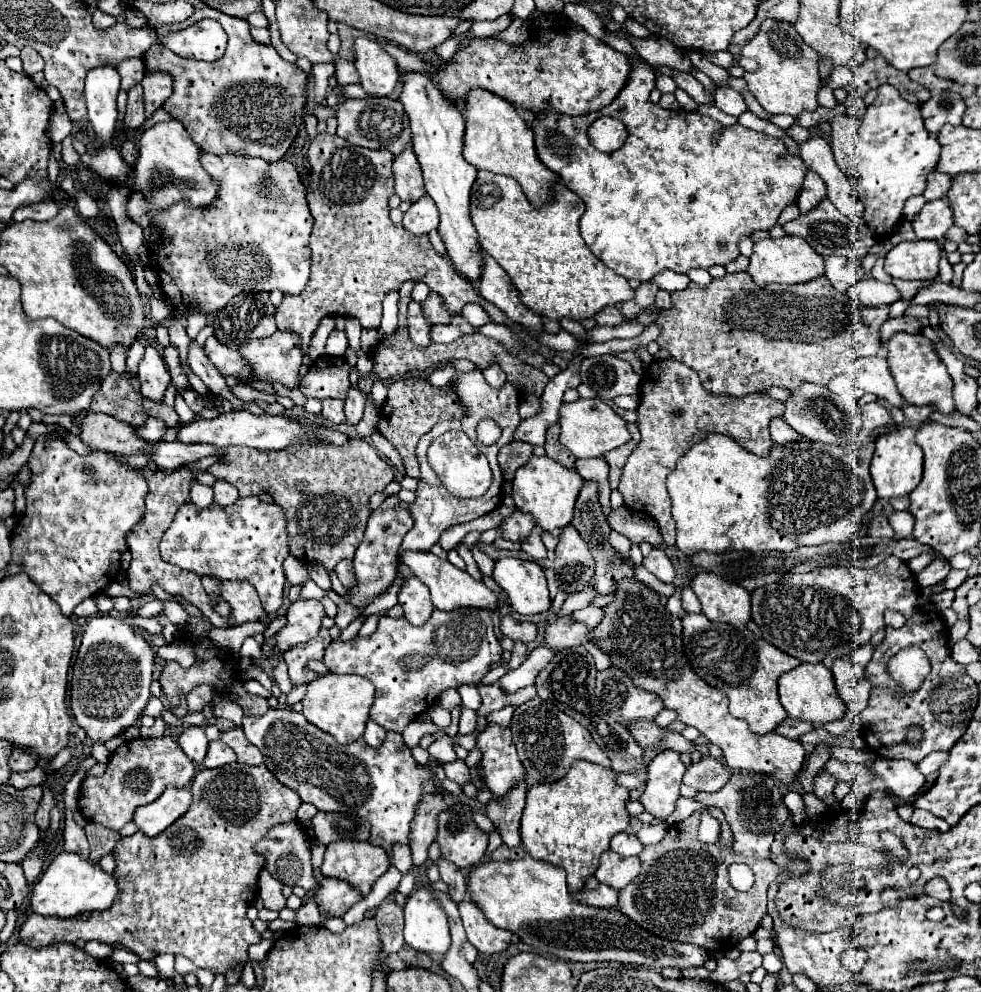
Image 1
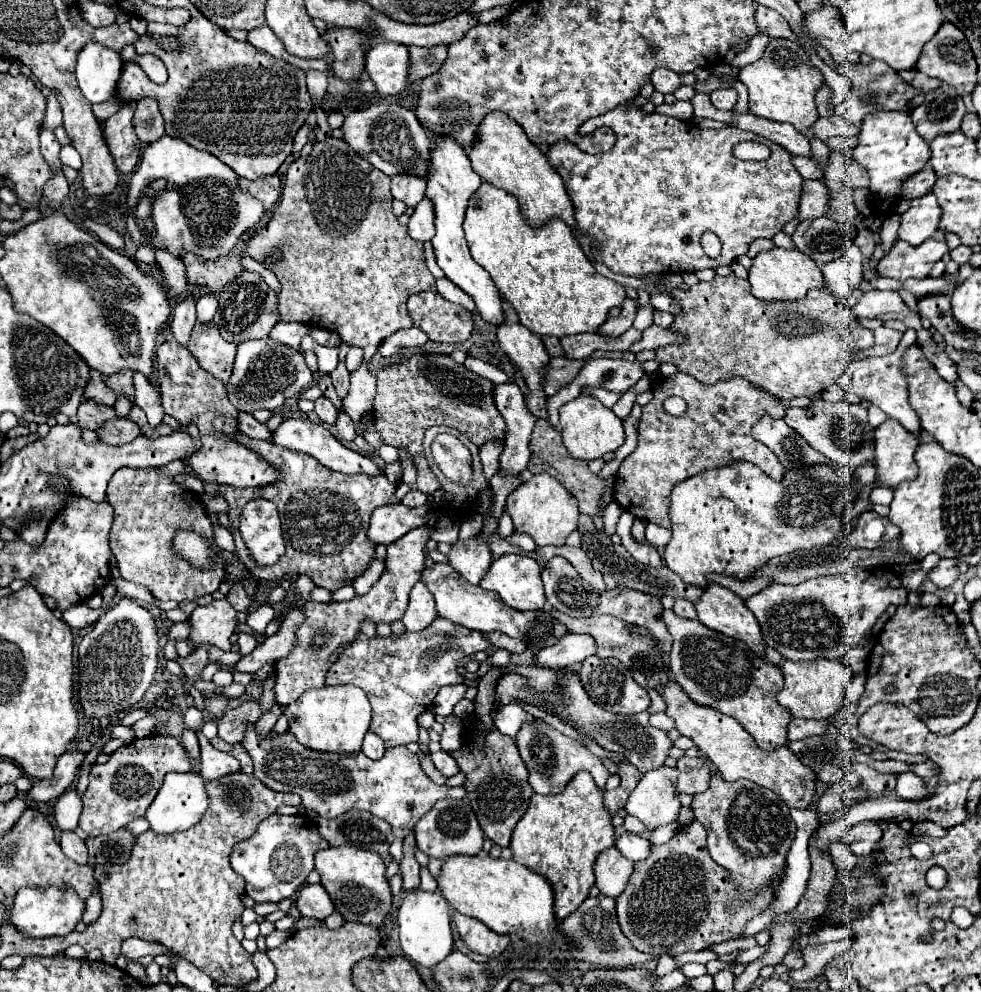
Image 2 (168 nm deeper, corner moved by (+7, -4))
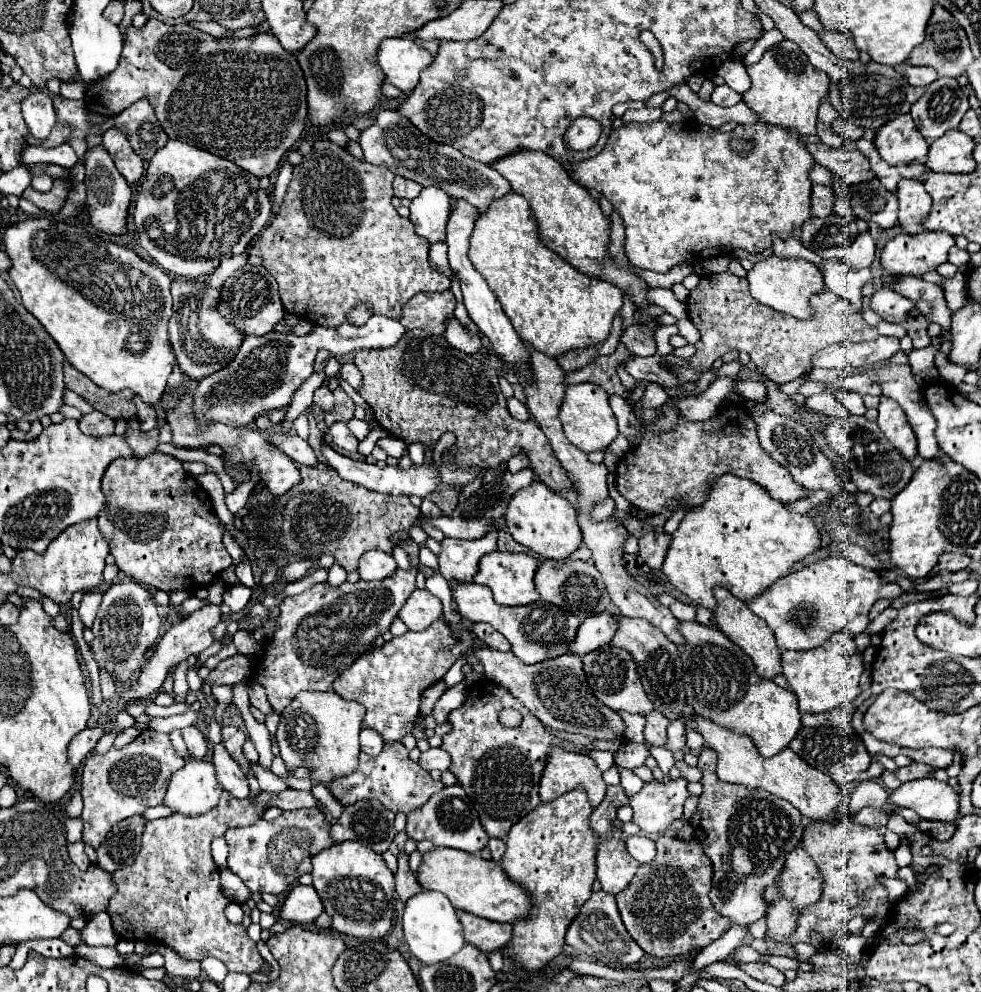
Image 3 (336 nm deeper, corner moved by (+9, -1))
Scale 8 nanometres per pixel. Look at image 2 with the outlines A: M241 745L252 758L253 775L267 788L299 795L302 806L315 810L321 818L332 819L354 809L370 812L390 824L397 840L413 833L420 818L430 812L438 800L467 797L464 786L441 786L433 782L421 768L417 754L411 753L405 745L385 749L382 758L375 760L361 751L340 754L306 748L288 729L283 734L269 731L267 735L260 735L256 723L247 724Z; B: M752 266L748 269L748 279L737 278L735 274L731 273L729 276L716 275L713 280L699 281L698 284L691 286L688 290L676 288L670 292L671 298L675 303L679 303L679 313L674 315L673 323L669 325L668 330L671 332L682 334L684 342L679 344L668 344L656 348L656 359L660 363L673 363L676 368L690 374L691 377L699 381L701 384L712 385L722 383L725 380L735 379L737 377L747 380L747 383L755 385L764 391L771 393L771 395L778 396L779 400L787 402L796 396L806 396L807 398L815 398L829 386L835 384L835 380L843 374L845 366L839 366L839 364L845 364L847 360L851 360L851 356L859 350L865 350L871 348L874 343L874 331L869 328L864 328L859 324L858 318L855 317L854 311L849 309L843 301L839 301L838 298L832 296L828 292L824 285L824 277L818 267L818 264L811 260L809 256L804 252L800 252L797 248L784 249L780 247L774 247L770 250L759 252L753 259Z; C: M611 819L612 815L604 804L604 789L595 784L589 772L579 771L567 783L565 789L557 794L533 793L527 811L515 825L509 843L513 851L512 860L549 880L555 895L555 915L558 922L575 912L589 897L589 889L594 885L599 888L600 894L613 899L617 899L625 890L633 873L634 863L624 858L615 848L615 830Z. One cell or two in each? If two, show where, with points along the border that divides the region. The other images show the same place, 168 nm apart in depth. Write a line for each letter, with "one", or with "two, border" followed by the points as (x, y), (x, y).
A: one
B: two, border (748, 279), (750, 292), (760, 299), (768, 300), (799, 299), (811, 288), (824, 286)
C: two, border (613, 846), (607, 847), (596, 857), (592, 865), (595, 878), (594, 884)

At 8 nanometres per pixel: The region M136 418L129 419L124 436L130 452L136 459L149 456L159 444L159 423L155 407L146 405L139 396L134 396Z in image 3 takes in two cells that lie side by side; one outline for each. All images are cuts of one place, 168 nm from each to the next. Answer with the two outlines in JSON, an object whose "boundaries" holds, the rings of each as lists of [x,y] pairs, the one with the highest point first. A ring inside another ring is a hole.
{"boundaries":[[[[134,396],[136,406],[136,418],[139,421],[141,432],[149,432],[159,427],[155,407],[146,405],[139,396]]],[[[137,418],[129,419],[124,436],[129,445],[130,452],[133,453],[132,456],[136,457],[136,459],[142,459],[142,457],[154,453],[155,447],[159,444],[159,432],[159,427],[147,433],[141,432]]]]}

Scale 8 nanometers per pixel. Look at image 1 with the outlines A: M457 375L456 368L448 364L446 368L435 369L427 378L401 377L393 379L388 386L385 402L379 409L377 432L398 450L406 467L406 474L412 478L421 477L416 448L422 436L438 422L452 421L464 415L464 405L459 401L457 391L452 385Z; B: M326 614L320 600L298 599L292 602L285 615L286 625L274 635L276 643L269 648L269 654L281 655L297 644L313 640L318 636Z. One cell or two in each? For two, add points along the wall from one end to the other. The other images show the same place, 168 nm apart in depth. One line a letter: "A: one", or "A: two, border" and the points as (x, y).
A: two, border (426, 379), (435, 386), (451, 384)
B: one

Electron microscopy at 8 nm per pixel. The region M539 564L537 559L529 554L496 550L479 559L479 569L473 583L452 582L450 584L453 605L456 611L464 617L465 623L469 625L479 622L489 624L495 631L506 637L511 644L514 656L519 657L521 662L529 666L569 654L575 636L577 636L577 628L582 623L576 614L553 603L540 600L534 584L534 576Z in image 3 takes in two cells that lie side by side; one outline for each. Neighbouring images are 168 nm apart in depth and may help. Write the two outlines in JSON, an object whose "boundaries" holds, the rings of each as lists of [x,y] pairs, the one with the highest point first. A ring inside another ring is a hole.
{"boundaries":[[[[499,550],[487,553],[479,559],[479,569],[474,582],[485,585],[493,594],[493,600],[505,607],[527,606],[540,600],[534,584],[534,576],[539,562],[525,553],[501,552]]],[[[478,583],[450,584],[453,605],[456,611],[464,617],[465,623],[486,623],[495,631],[506,637],[511,644],[514,656],[519,657],[526,665],[541,664],[570,653],[572,643],[577,636],[580,617],[566,609],[543,600],[535,601],[527,606],[505,607],[493,600],[493,594],[485,585]]]]}

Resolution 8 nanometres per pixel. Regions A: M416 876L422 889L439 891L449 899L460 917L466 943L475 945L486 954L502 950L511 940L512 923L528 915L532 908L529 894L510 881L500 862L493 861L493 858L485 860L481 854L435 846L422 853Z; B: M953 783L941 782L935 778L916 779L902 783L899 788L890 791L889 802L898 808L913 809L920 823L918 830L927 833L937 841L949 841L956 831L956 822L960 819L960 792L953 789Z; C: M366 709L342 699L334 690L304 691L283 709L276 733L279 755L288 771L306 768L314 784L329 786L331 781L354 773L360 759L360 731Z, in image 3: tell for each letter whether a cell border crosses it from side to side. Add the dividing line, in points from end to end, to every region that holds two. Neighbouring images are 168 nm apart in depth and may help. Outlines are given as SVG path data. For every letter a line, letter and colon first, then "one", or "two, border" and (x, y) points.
A: two, border (456, 910), (465, 910), (484, 918), (499, 922), (509, 922), (511, 924)
B: two, border (920, 820), (925, 818), (927, 820), (941, 820), (954, 823)
C: one

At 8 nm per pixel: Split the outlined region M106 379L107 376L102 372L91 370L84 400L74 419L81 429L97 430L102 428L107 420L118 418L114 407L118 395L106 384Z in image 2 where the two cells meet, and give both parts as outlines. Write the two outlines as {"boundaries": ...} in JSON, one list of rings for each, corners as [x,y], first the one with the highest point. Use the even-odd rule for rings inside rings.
{"boundaries":[[[[95,369],[91,370],[89,382],[84,392],[84,399],[92,399],[101,404],[114,405],[118,395],[106,384],[107,376]]],[[[84,399],[79,405],[78,412],[74,419],[81,429],[97,430],[102,428],[107,420],[118,418],[114,405],[98,403],[92,399]]]]}

